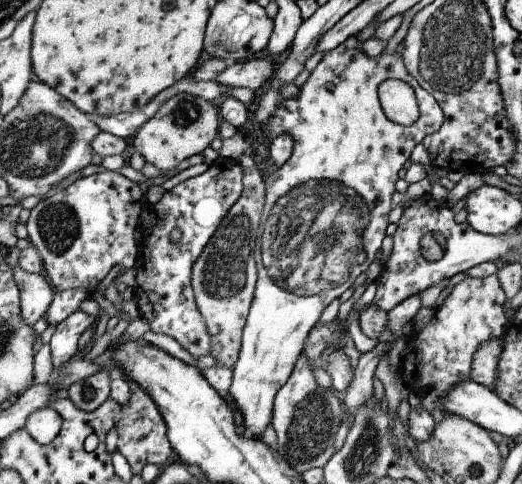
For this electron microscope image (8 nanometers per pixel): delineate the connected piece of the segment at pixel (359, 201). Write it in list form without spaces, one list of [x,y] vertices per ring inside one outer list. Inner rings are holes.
[[[349,36],[335,49],[324,53],[307,81],[299,87],[299,93],[294,98],[279,102],[278,108],[262,129],[263,135],[269,138],[292,135],[293,149],[285,165],[270,172],[266,179],[264,218],[260,223],[257,256],[254,258],[258,278],[228,389],[242,413],[247,437],[262,439],[265,429],[272,423],[275,396],[295,369],[310,329],[318,323],[325,307],[340,297],[367,270],[381,249],[381,241],[389,225],[389,212],[392,210],[391,196],[396,191],[395,182],[399,179],[397,173],[409,163],[415,145],[422,143],[429,133],[435,133],[444,120],[439,103],[407,73],[401,54],[381,52],[370,57],[363,52],[364,42],[357,36]],[[389,78],[407,82],[416,90],[419,103],[423,103],[421,115],[413,125],[393,123],[384,114],[378,87]]]

